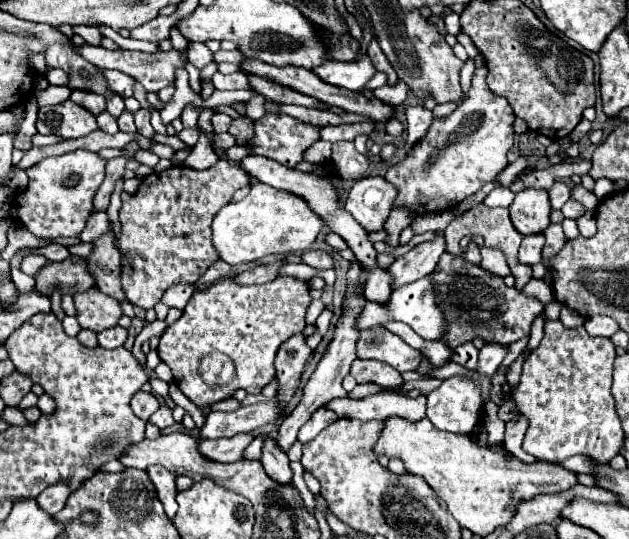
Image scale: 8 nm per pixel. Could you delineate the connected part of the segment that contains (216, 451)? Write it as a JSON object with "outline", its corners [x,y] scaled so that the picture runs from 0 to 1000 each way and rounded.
{"outline":[[[374,805],[370,813],[345,813],[316,824],[316,835],[326,850],[348,857],[377,857],[386,850],[390,831],[402,820],[399,805]]]}

